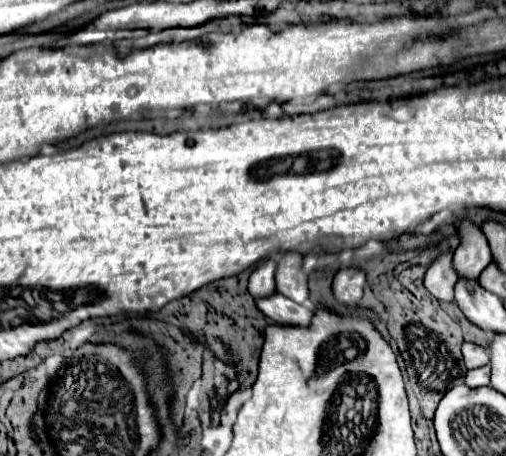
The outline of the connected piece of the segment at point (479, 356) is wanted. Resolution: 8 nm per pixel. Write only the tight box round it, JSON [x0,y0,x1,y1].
[463,342,489,368]

